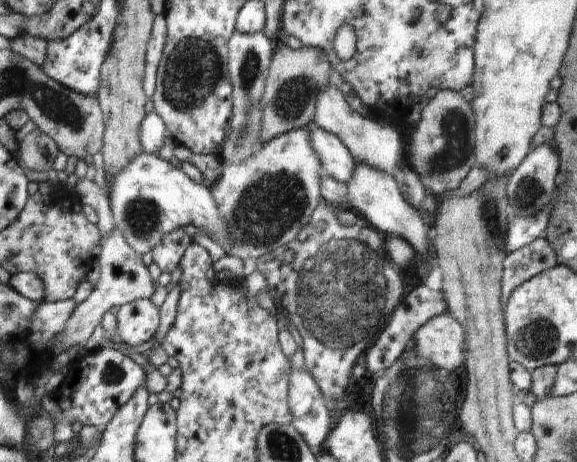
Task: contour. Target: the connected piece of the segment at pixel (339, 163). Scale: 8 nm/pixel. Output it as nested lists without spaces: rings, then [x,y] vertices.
[[[313,122],[307,128],[311,131],[310,140],[321,160],[323,173],[347,185],[354,176],[356,161],[345,144],[336,135],[323,131]]]

